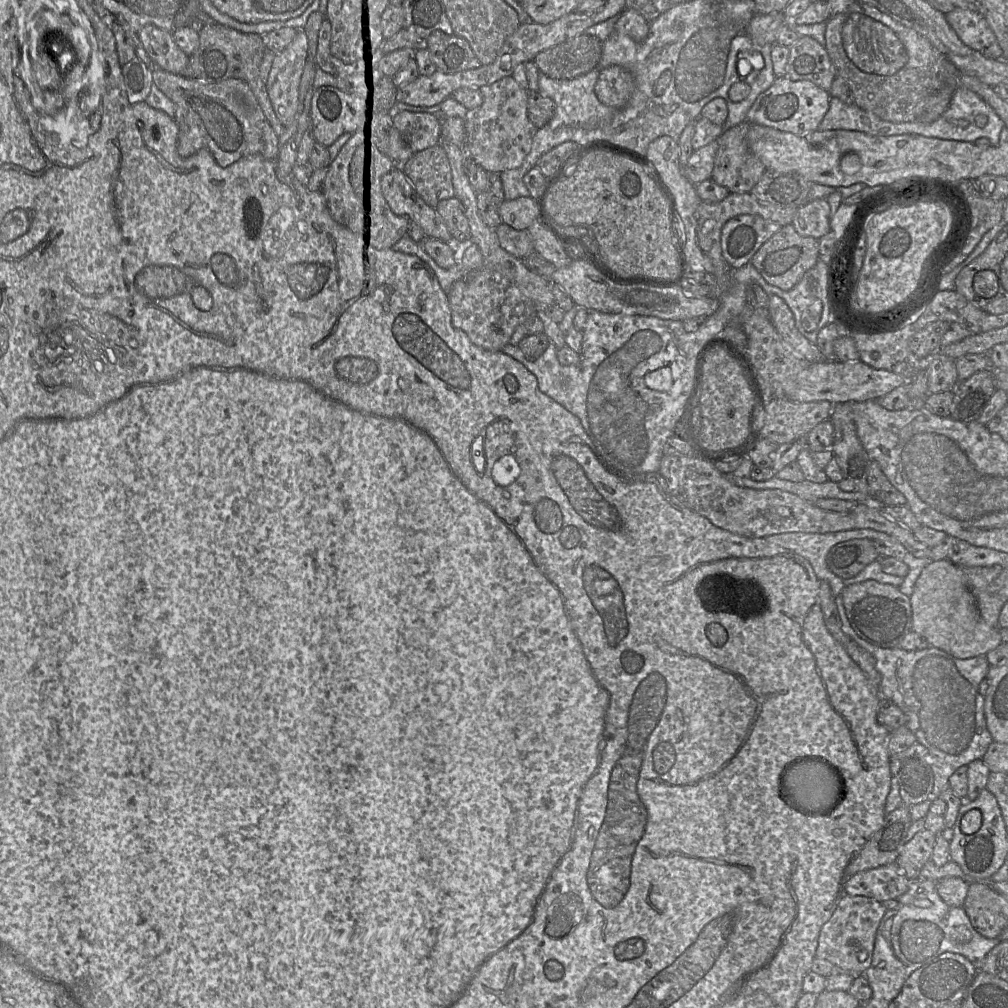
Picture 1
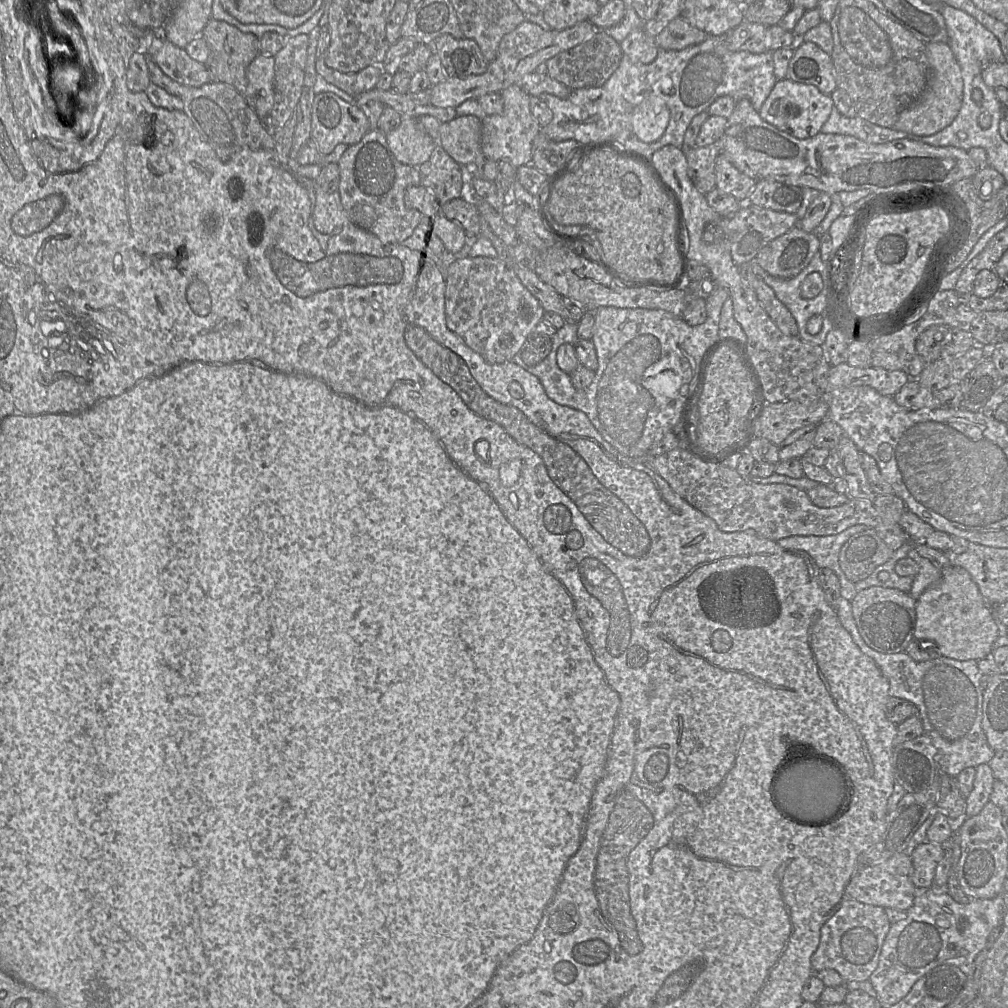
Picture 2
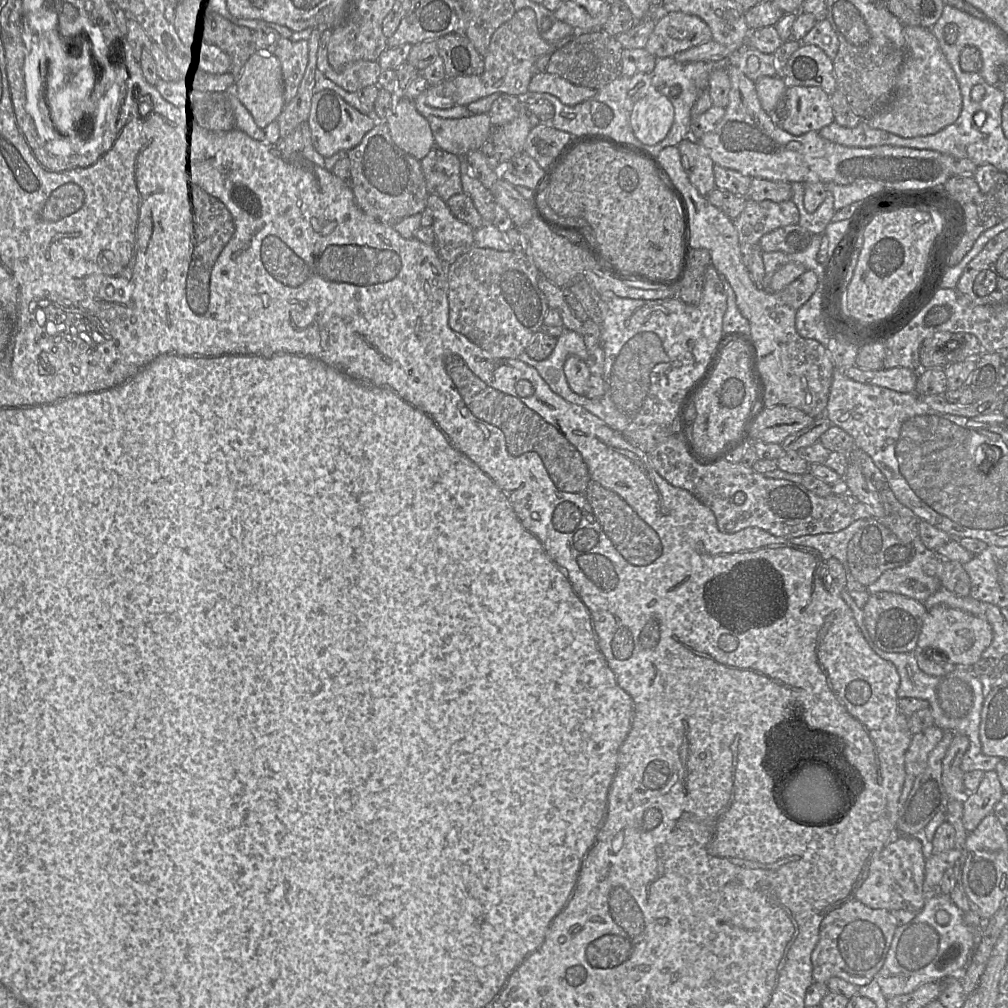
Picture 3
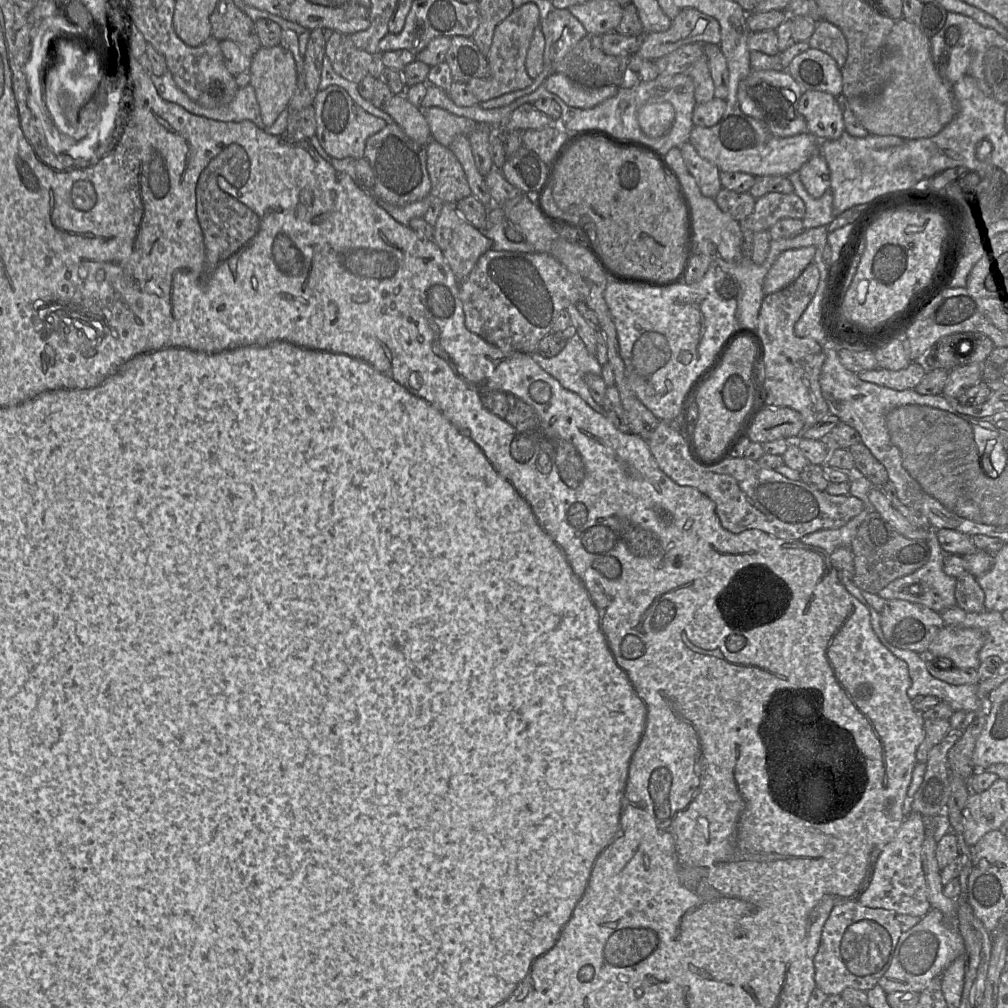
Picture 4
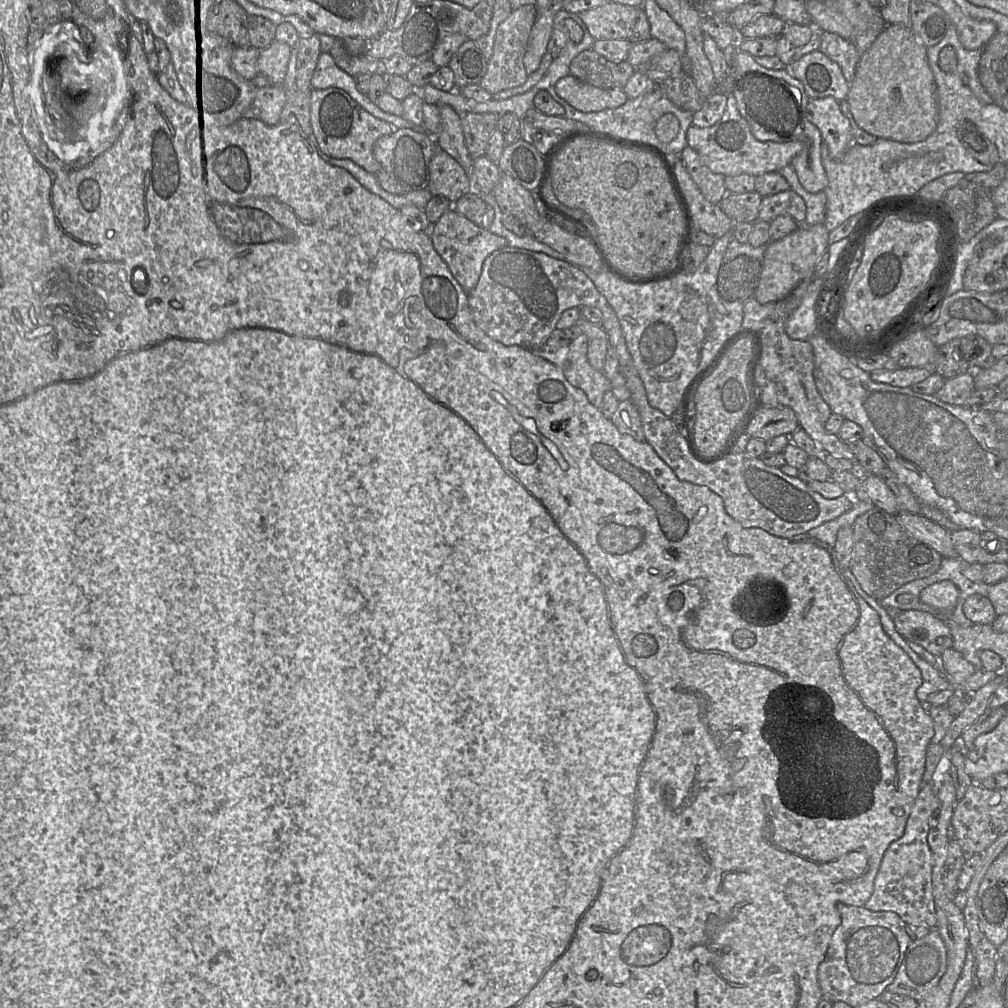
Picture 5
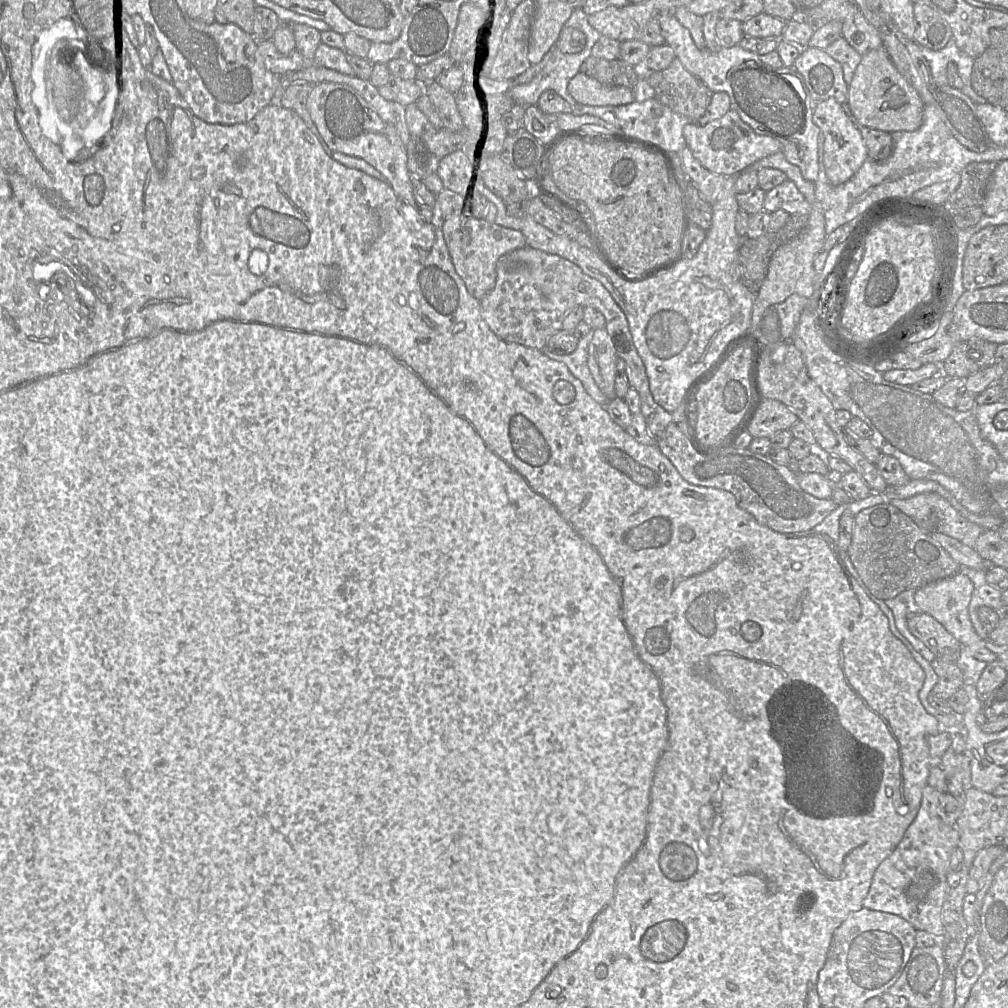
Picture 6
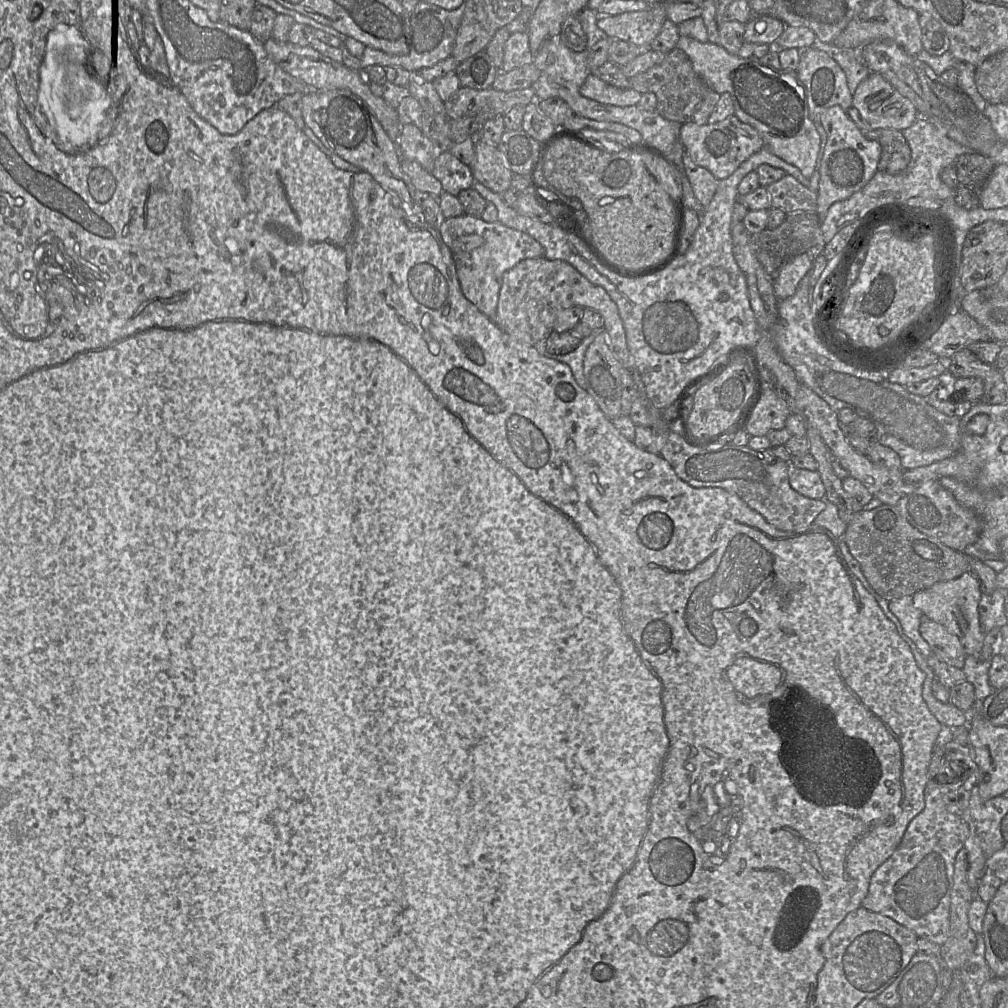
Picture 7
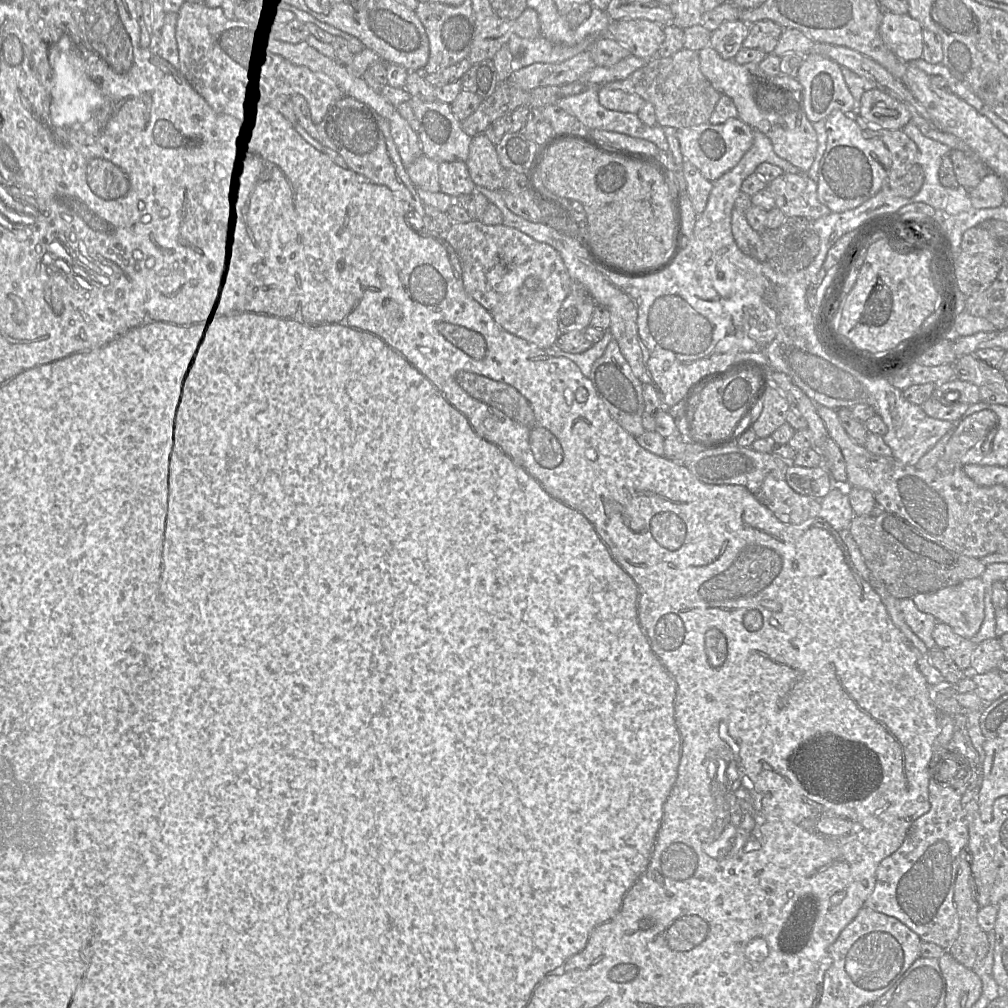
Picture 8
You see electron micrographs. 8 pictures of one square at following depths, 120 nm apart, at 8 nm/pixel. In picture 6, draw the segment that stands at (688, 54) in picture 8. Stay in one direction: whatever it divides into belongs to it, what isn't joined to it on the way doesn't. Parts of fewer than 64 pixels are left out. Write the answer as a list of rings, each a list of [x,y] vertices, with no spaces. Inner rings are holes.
[[[676,57],[666,69],[645,80],[654,89],[655,98],[660,103],[691,122],[697,122],[704,115],[714,93],[689,73]]]

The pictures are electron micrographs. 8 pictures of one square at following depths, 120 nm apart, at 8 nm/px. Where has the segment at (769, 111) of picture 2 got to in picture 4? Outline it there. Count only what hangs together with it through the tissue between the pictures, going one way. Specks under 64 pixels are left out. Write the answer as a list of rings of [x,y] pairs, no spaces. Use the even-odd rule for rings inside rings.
[[[805,91],[797,110],[806,121],[808,133],[818,140],[837,140],[845,131],[838,100],[826,92]]]

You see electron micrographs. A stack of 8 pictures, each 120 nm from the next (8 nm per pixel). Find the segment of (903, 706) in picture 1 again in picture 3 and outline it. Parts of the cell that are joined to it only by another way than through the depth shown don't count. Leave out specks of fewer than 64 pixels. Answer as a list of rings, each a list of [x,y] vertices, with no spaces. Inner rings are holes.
[[[846,587],[842,590],[840,595],[852,610],[855,621],[871,649],[878,656],[895,665],[900,676],[900,685],[897,690],[898,698],[911,697],[928,701],[934,717],[934,725],[941,728],[943,731],[951,731],[955,734],[963,734],[968,737],[969,748],[963,755],[961,762],[963,772],[966,773],[974,770],[987,772],[995,770],[1001,758],[997,756],[987,756],[982,752],[980,723],[985,700],[984,686],[981,679],[971,672],[971,667],[956,667],[943,676],[930,676],[920,670],[914,652],[893,653],[882,650],[869,635],[864,623],[863,610],[857,607]]]

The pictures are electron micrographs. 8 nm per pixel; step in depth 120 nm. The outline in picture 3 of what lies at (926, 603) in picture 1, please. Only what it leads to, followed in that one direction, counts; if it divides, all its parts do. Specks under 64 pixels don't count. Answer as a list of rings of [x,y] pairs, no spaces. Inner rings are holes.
[[[936,605],[927,611],[923,619],[917,648],[937,650],[940,659],[945,659],[956,667],[972,667],[982,658],[983,651],[992,639],[993,630],[986,620],[961,609]]]

